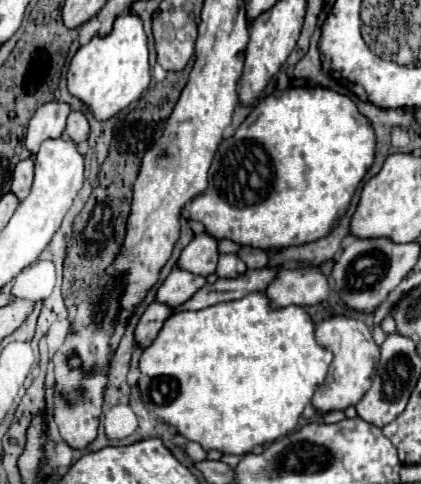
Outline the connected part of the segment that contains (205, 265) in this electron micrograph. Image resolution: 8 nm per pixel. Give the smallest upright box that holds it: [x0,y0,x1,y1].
[177,234,217,276]

